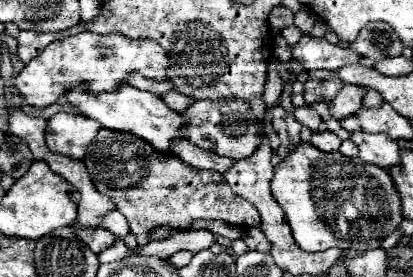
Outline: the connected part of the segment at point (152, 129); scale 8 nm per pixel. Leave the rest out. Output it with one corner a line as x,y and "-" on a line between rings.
80,83
80,85
76,85
76,89
68,89
64,93
64,97
74,109
78,109
82,115
86,115
90,119
96,119
102,127
138,135
138,137
146,139
148,143
152,143
152,147
160,153
170,153
170,139
180,137
178,127
184,123
180,113
168,109
162,99
158,99
156,95
152,95
148,91
140,91
132,85
120,85
118,89
108,91
108,93
92,93
92,91
88,93
88,87
84,83

